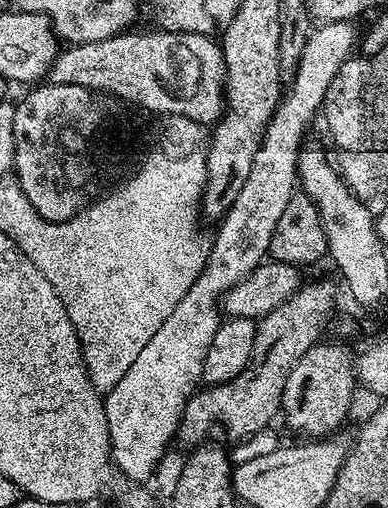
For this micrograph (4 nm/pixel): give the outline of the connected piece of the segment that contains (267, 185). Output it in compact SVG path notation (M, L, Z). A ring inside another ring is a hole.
M332 20L320 23L312 31L305 42L295 76L280 95L261 146L257 154L253 154L249 178L245 178L245 186L241 186L231 209L218 221L219 233L210 241L207 265L197 282L189 286L185 298L173 306L173 314L165 318L161 330L157 330L141 349L141 354L137 354L133 366L125 370L121 382L103 396L105 418L109 422L111 459L124 479L132 483L141 484L148 477L154 477L155 468L176 439L185 406L203 379L205 354L209 354L213 334L217 334L221 323L223 297L268 259L273 230L277 230L281 213L297 191L295 163L305 140L303 130L310 126L319 108L324 107L329 82L333 82L337 70L341 70L354 51L357 44L355 26L349 20Z

